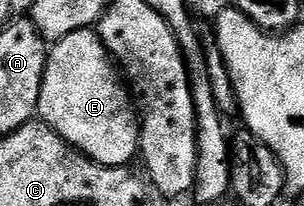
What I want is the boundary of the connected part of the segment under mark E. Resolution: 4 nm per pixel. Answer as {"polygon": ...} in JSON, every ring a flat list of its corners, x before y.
{"polygon":[[93,27,81,28,68,34,63,40,58,40,52,44,46,57,46,69,42,75,42,85,40,86,40,98,38,99,37,115,40,117,41,123,47,124,52,131,62,137,71,148,79,151,82,155,87,156,90,160,94,160,98,164,103,164,109,168,124,168,131,162,130,159,139,155,138,146,138,130,140,121,136,115,135,105,132,103,131,93,128,91,127,85,120,79,119,69,116,67,115,61,112,59,106,47,103,46,102,40,98,37,97,31]]}

